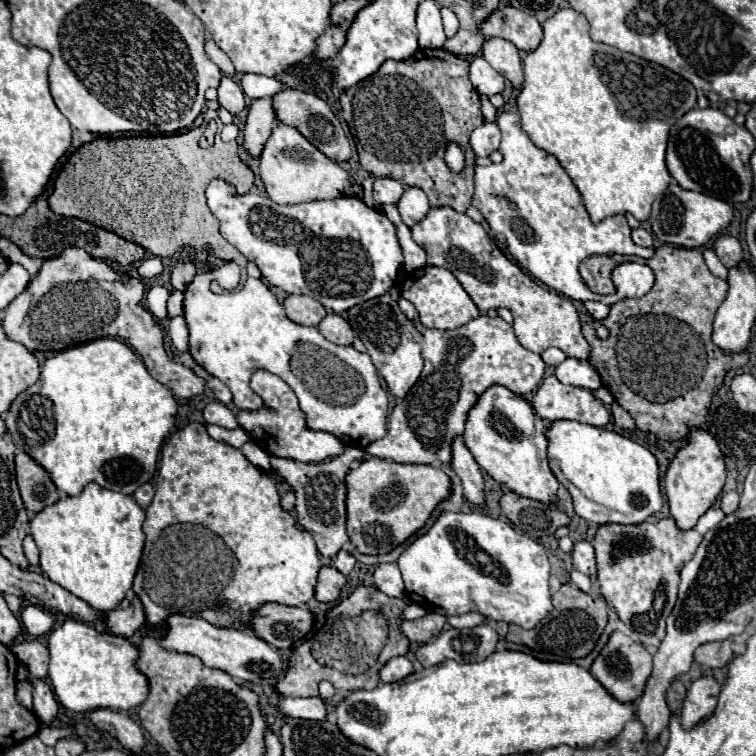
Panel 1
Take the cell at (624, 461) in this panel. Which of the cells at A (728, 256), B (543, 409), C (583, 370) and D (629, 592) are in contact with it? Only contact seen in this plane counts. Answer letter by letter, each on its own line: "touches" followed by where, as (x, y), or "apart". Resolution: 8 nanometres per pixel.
A: apart
B: touches (579, 422)
C: apart
D: touches (623, 523)

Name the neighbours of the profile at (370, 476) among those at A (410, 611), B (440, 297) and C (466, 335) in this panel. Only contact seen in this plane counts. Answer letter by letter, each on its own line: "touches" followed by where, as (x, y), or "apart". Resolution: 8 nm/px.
A: apart
B: apart
C: touches (402, 462)

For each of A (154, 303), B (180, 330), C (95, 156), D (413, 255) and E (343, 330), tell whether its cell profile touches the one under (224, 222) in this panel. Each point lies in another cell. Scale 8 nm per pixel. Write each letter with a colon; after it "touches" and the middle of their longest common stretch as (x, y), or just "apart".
A: apart
B: apart
C: touches (215, 216)
D: touches (399, 246)
E: touches (335, 312)

